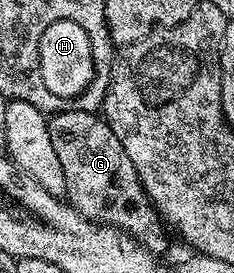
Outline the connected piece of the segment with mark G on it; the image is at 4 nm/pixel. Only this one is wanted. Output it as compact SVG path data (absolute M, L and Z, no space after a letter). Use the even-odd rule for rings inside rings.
M78 110L53 112L48 116L48 129L66 174L67 203L88 220L121 228L149 252L160 254L164 248L165 225L156 205L140 185L134 162L130 162L130 154L122 150L122 142L118 142L103 115Z

